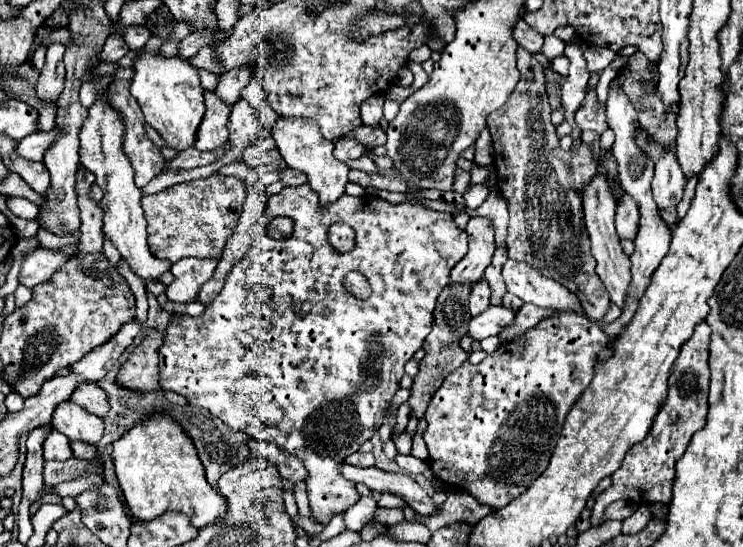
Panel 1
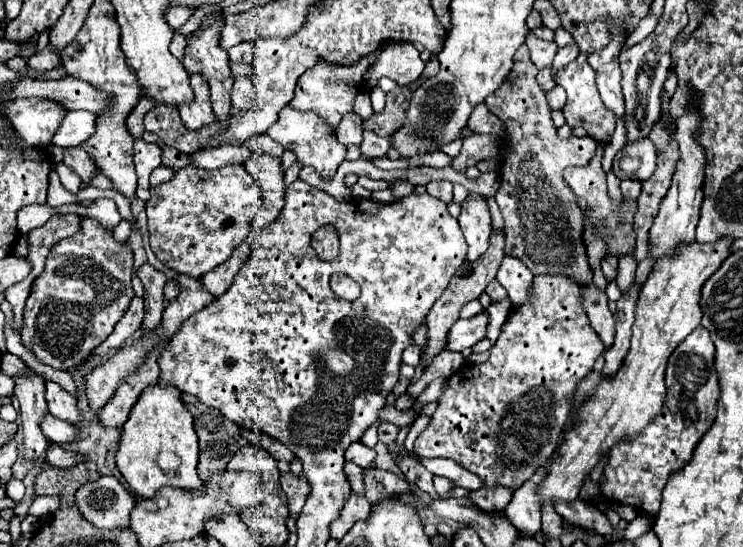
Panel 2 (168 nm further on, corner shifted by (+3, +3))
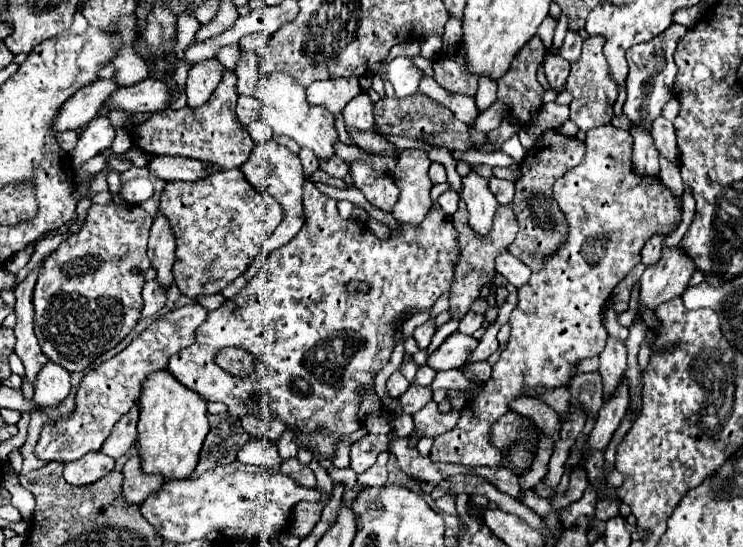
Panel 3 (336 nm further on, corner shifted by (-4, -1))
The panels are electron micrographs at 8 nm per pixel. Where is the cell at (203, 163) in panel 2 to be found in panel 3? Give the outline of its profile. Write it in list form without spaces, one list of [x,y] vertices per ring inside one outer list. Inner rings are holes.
[[[157,156],[153,158],[147,168],[153,176],[169,182],[169,180],[201,180],[211,172],[207,164],[191,158],[175,158],[175,156]]]

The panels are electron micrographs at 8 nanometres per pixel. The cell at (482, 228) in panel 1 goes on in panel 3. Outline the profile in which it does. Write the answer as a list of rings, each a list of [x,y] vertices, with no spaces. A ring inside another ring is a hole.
[[[473,170],[467,178],[463,178],[463,200],[467,202],[469,224],[473,232],[479,236],[487,236],[499,202],[487,188],[487,180],[477,176]]]

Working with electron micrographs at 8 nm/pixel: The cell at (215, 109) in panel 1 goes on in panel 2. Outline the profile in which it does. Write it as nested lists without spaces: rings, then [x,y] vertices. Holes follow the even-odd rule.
[[[190,74],[190,86],[194,90],[194,100],[190,104],[178,104],[178,112],[184,124],[196,130],[210,124],[214,120],[214,112],[210,106],[212,102],[210,102],[208,82],[200,74]]]

